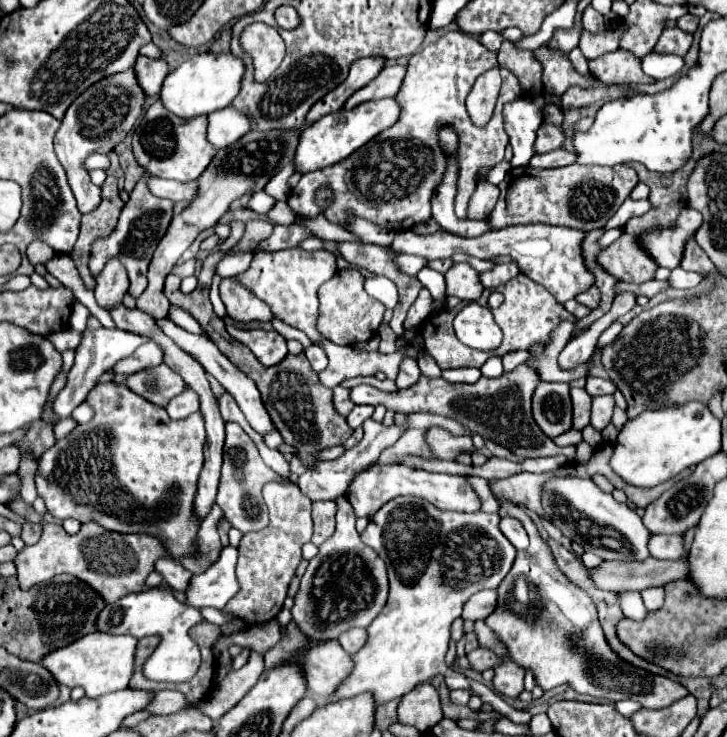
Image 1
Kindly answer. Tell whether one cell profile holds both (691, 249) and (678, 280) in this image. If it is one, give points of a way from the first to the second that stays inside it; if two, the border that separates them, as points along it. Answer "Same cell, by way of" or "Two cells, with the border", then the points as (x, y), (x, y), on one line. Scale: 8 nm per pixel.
Two cells, with the border (680, 266), (682, 269), (684, 269), (684, 271), (696, 271), (707, 275)

